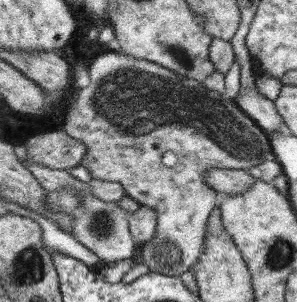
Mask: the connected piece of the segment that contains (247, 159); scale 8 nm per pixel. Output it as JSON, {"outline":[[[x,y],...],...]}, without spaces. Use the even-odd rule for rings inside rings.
{"outline":[[[109,51],[96,56],[87,68],[89,77],[89,85],[79,89],[76,93],[75,102],[66,108],[63,115],[64,123],[62,131],[69,137],[78,139],[85,146],[85,157],[81,161],[86,169],[88,169],[90,179],[98,179],[99,181],[117,181],[122,185],[124,195],[131,197],[139,206],[147,205],[156,213],[156,225],[153,237],[144,243],[141,247],[141,263],[147,265],[150,273],[175,277],[193,267],[198,257],[202,255],[202,247],[204,242],[204,233],[207,231],[207,219],[210,211],[214,208],[215,194],[205,182],[204,173],[208,169],[243,169],[250,168],[254,165],[262,163],[264,160],[275,160],[271,147],[268,144],[268,136],[266,133],[254,125],[252,119],[243,114],[235,107],[235,117],[225,109],[221,95],[215,91],[204,89],[201,83],[197,83],[187,77],[169,71],[160,65],[151,63],[150,61],[140,60],[123,53]]]}

